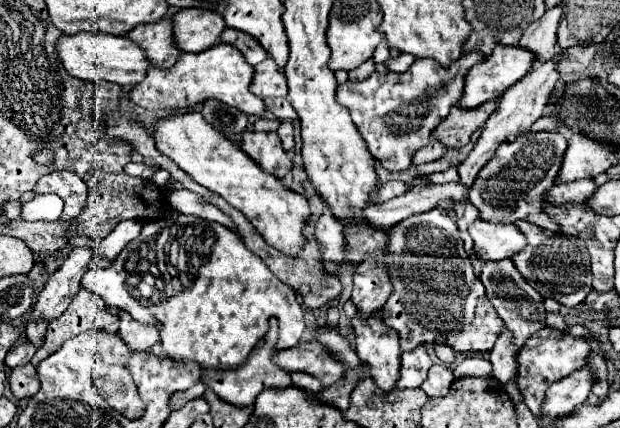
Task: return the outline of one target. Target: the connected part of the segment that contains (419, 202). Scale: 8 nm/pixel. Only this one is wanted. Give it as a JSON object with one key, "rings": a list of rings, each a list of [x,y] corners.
{"rings":[[[461,182],[417,184],[393,200],[387,200],[383,204],[379,204],[379,202],[369,204],[365,208],[367,212],[371,212],[367,222],[369,222],[369,226],[377,226],[379,230],[389,230],[391,226],[409,218],[411,214],[419,214],[419,212],[435,208],[441,200],[469,202],[469,188],[463,186]]]}

